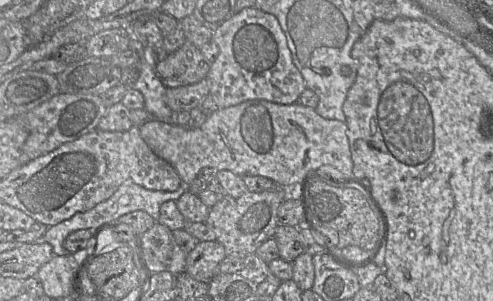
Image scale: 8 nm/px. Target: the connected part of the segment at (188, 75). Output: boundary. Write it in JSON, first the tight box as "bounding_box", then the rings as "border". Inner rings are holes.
{"bounding_box":[155,42,210,88],"border":[[[189,42],[159,62],[155,71],[166,88],[198,83],[207,77],[210,64],[201,50]]]}

